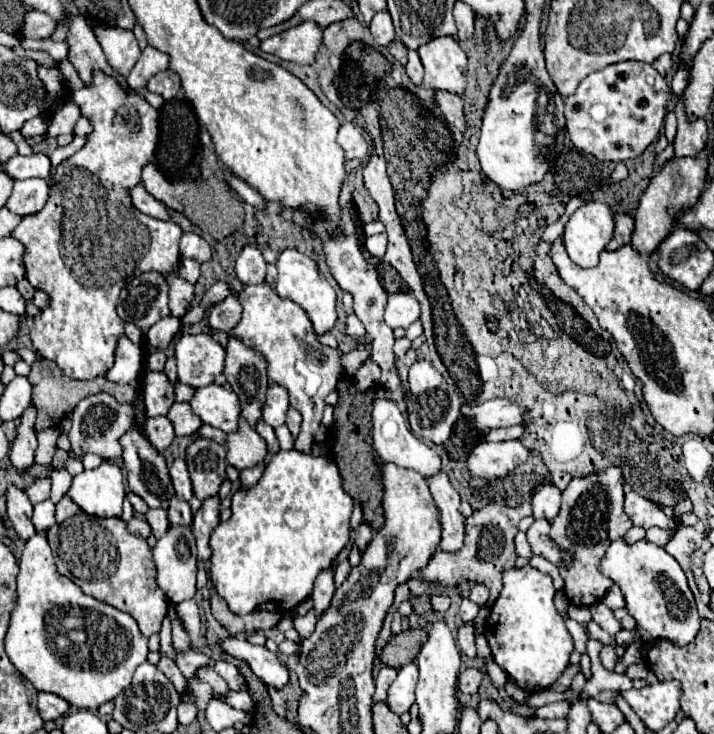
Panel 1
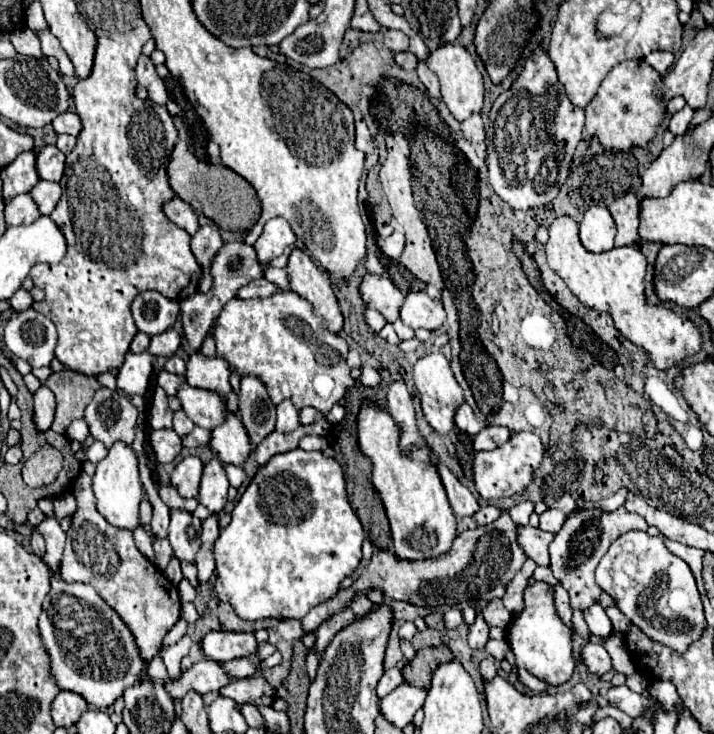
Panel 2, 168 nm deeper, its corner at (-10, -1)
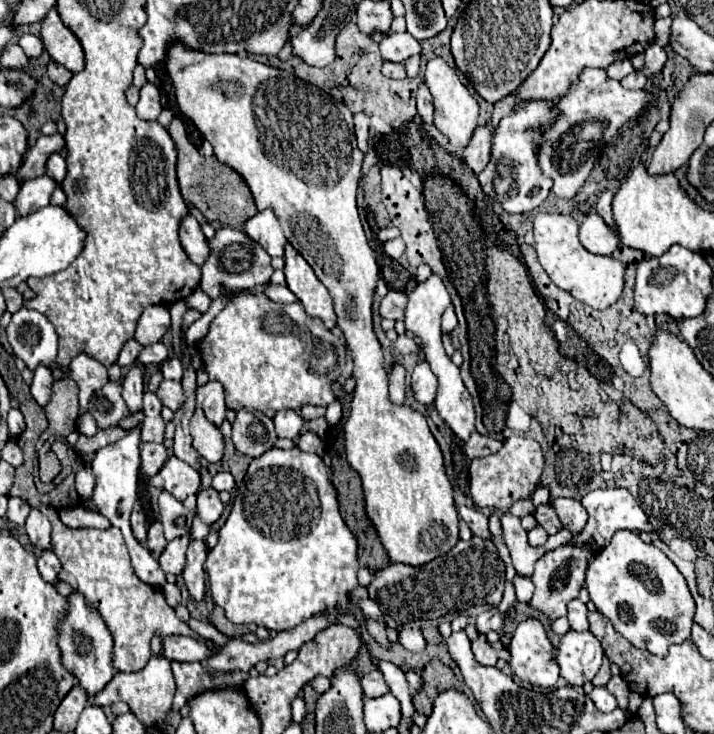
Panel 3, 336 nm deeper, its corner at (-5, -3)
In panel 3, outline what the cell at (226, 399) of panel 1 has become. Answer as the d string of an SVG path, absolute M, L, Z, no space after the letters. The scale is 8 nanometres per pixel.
M162 380L162 384L156 390L156 396L162 402L162 406L168 406L172 412L176 412L184 402L182 384L176 380Z

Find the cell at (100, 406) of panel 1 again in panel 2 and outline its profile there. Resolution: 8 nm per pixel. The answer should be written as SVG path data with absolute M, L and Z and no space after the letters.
M101 388L85 408L85 422L91 436L111 448L117 440L133 444L139 426L139 412L119 390Z

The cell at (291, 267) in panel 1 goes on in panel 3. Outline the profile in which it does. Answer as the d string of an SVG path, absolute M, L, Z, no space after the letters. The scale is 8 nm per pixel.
M286 244L284 250L286 250L284 274L288 288L298 296L298 300L302 302L304 310L310 316L322 318L324 326L332 330L336 326L336 314L326 286L316 278L310 264L292 248L292 244Z

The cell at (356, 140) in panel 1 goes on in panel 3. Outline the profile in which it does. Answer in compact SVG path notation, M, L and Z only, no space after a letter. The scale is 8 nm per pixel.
M362 112L354 114L354 126L356 126L356 138L358 138L358 148L362 152L367 152L369 149L369 130L370 130L370 118Z

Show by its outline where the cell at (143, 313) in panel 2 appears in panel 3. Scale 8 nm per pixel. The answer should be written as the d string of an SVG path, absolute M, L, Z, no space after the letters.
M164 304L148 306L144 310L144 314L140 316L140 320L138 320L134 338L142 346L148 346L148 344L160 342L160 338L166 334L168 328L170 328L170 312L168 312L168 308Z

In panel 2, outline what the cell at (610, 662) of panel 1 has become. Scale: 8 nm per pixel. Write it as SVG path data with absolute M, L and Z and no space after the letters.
M587 642L587 644L583 646L583 650L581 650L581 660L583 660L583 664L587 666L589 672L599 674L599 676L613 670L609 652L607 652L601 644L595 644L595 642Z

